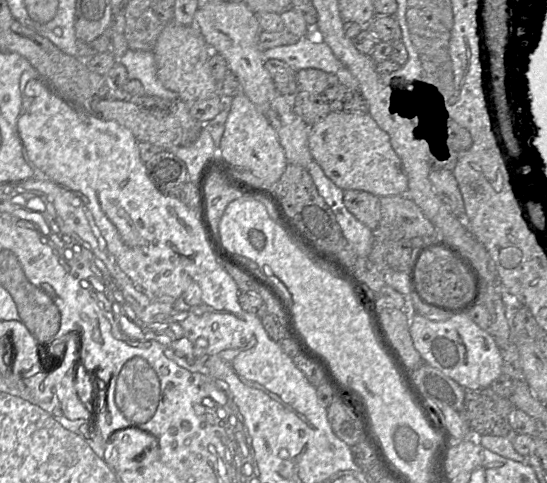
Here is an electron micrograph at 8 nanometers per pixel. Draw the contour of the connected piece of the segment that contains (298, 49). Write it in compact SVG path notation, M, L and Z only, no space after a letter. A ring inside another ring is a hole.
M315 30L301 37L291 45L282 45L262 51L264 62L268 59L279 59L286 62L295 71L314 68L328 74L336 74L343 66L331 48L318 36Z

